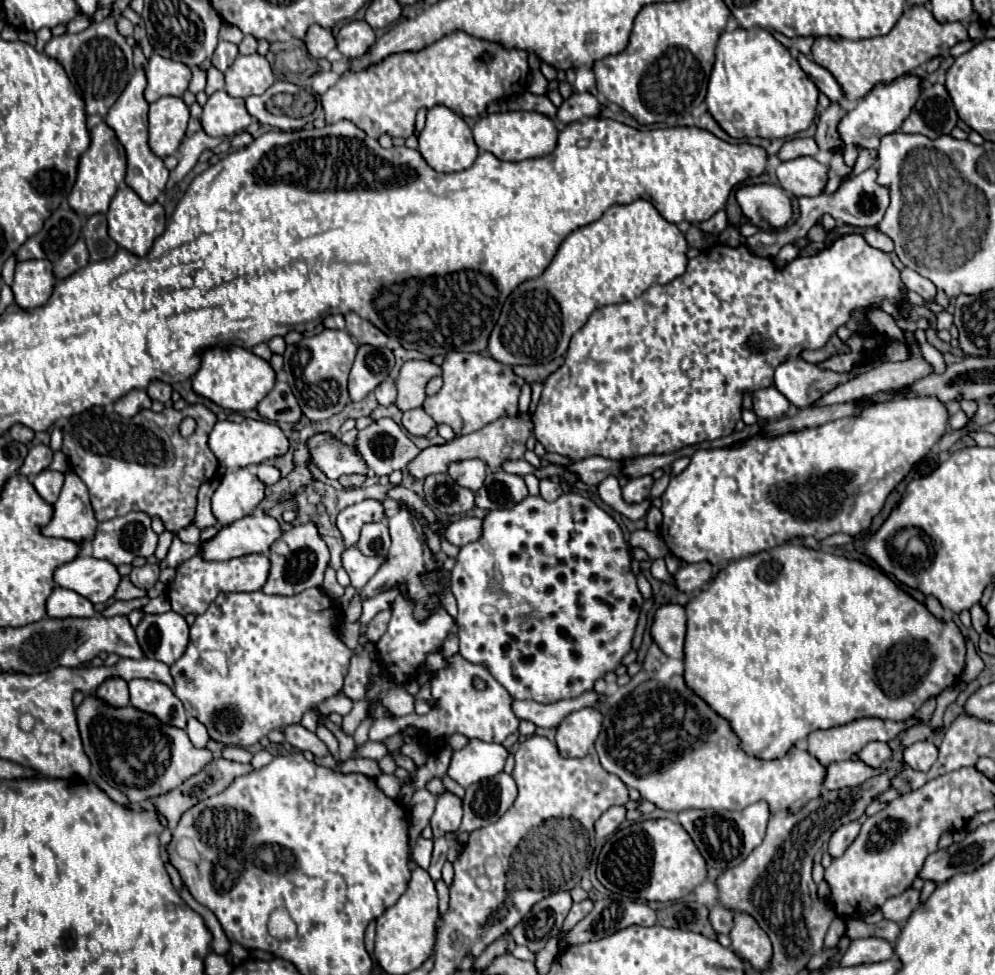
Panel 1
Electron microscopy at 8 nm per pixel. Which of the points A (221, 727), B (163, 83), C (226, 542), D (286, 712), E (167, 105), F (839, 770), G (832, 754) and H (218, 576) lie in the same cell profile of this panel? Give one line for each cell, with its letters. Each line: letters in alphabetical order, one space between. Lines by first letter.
A D
B
C
E
F
G
H

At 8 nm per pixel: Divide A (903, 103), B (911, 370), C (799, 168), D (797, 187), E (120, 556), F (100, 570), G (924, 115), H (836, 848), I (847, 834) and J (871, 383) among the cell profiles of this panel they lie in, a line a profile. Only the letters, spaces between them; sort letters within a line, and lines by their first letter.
A
B J
C D
E
F
G
H I

